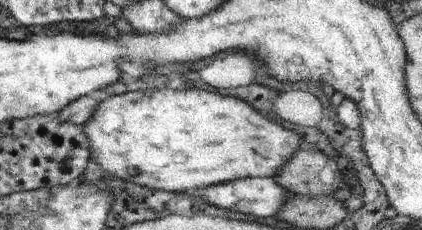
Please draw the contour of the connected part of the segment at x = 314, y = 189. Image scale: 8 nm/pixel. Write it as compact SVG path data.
M298 149L272 178L290 195L314 198L332 195L336 190L336 178L340 176L336 161L327 158L318 149Z

